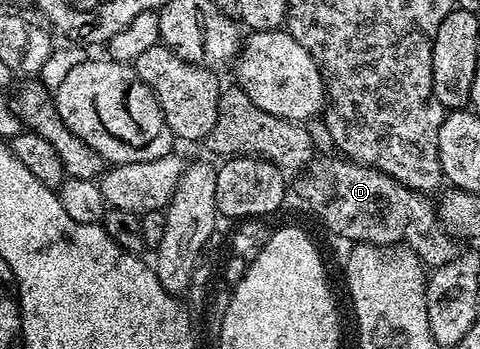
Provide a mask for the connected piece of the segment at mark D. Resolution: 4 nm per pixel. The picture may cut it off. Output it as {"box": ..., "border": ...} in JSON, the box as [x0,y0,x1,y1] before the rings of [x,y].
{"box":[299,155,457,269],"border":[[[327,155],[322,159],[315,159],[311,161],[311,163],[307,165],[302,176],[304,177],[299,181],[299,193],[305,200],[307,200],[308,207],[311,208],[312,211],[315,212],[316,215],[319,216],[320,219],[323,220],[333,232],[340,233],[343,237],[348,237],[348,239],[351,240],[351,243],[366,243],[369,245],[406,245],[407,248],[411,249],[419,256],[419,260],[424,266],[430,267],[431,269],[441,267],[445,263],[454,259],[457,252],[457,246],[455,246],[455,244],[457,244],[456,238],[452,236],[452,234],[448,233],[447,230],[444,229],[443,224],[439,222],[439,214],[436,206],[433,204],[433,201],[430,201],[432,198],[428,196],[428,194],[421,193],[417,189],[405,187],[397,179],[393,179],[389,175],[385,175],[373,167],[361,165],[358,161],[344,159],[339,155]]]}

